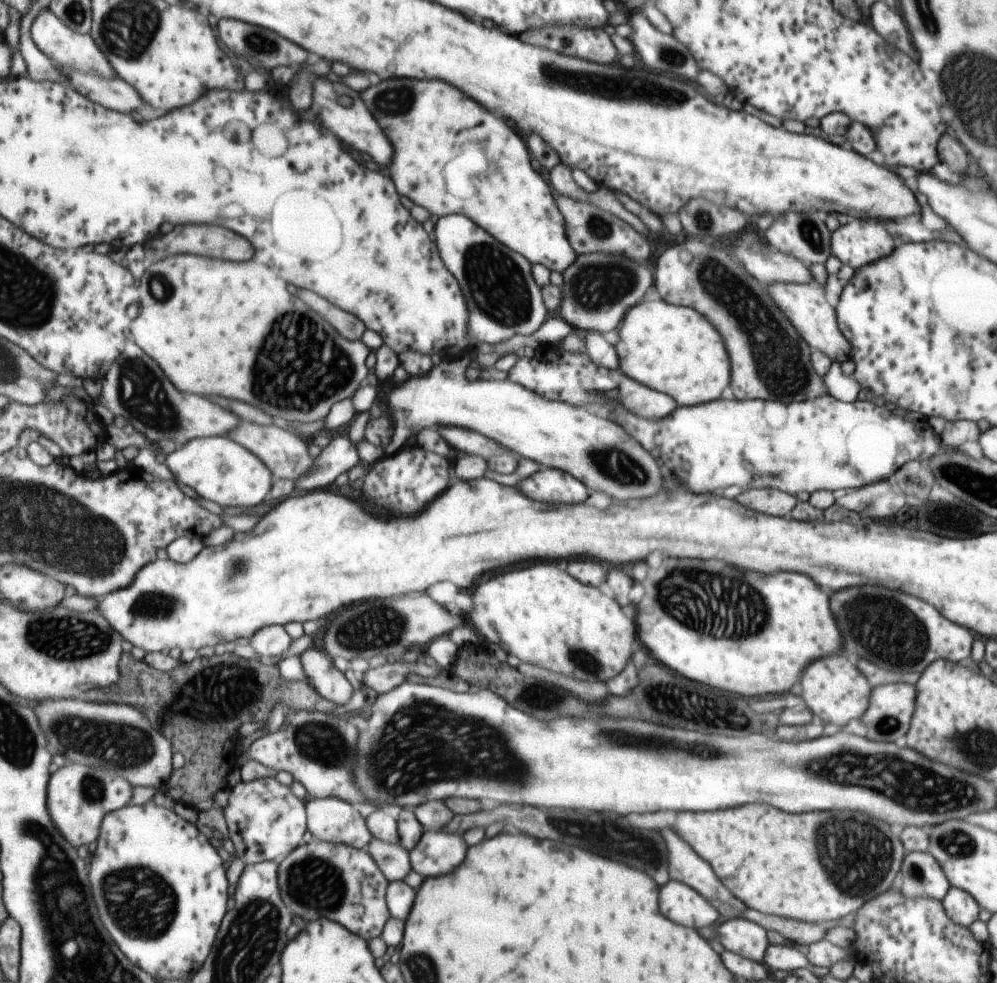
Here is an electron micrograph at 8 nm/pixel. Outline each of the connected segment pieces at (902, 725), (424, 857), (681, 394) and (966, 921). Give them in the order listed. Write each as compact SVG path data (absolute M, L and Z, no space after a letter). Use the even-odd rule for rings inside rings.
M892 683L871 687L867 710L859 718L869 741L900 744L914 710L914 686Z
M426 831L424 836L420 837L418 844L408 851L410 870L419 874L422 881L444 876L460 867L467 855L467 851L468 847L465 845L462 836L439 831Z
M657 300L655 304L639 302L627 310L617 332L614 352L619 364L618 371L649 389L667 394L678 407L709 403L709 400L719 398L731 380L729 356L715 328L699 312L685 306L671 306L663 300Z
M954 887L947 890L940 904L953 922L967 928L978 919L981 910L969 894Z

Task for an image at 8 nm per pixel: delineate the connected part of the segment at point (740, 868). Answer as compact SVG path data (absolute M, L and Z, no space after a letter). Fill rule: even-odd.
M747 804L745 808L727 808L727 810L713 810L713 812L677 812L675 814L675 824L670 830L683 840L694 852L701 858L715 874L715 877L723 884L723 887L747 909L764 913L765 915L774 915L783 919L792 919L805 923L831 922L831 920L840 920L852 916L853 912L860 911L864 905L877 896L884 894L893 880L899 874L900 865L904 861L905 851L899 838L891 832L891 828L863 812L803 812L801 816L797 814L785 814L773 806L765 804Z

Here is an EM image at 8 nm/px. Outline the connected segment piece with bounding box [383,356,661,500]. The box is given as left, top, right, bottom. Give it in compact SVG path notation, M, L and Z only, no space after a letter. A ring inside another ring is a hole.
M468 356L455 360L455 362L441 362L433 366L425 376L421 378L407 378L403 384L393 386L387 390L387 408L393 416L393 438L383 449L383 456L391 456L419 430L423 428L439 428L439 426L457 426L465 430L473 430L482 436L487 436L499 446L507 446L511 452L515 452L518 458L526 458L538 465L549 469L558 469L568 473L571 477L589 484L589 490L601 490L617 500L627 498L641 498L651 496L661 488L661 476L657 470L657 464L653 462L651 454L645 454L645 450L639 442L631 440L624 430L615 426L604 415L593 410L575 405L565 404L564 401L545 400L544 396L537 396L523 388L521 384L515 384L511 380L469 380L465 376Z

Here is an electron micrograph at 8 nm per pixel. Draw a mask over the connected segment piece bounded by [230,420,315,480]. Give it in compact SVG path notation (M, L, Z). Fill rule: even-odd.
M241 420L239 428L231 432L231 438L256 454L265 465L272 470L272 474L279 479L295 480L305 475L312 469L313 458L309 456L309 448L303 442L303 436L290 429L277 427L275 424L269 426L259 426L253 422Z

